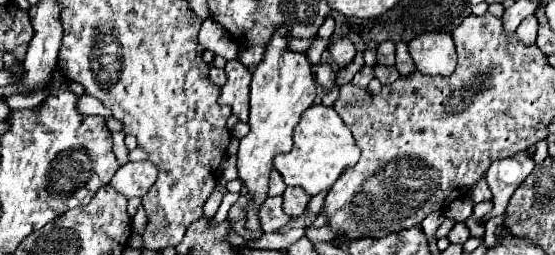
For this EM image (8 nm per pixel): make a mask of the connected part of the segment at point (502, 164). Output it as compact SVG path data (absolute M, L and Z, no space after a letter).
M527 151L517 153L509 159L499 159L491 163L485 181L493 191L493 209L482 218L482 225L499 215L505 213L505 207L513 195L513 191L525 181L525 177L533 171L535 161L529 157Z

